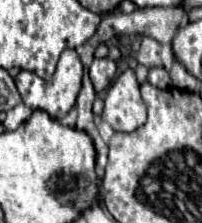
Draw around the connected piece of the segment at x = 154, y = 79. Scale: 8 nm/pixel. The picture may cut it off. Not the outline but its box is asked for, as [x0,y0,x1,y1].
[148,67,170,89]

